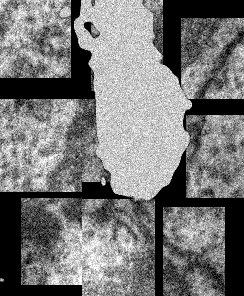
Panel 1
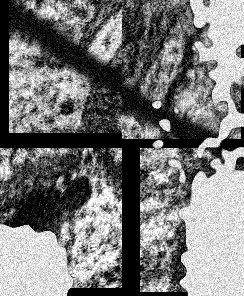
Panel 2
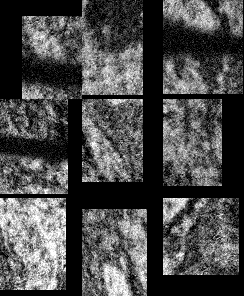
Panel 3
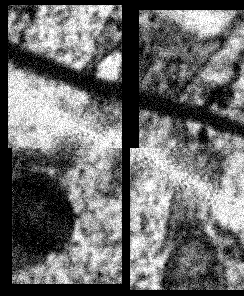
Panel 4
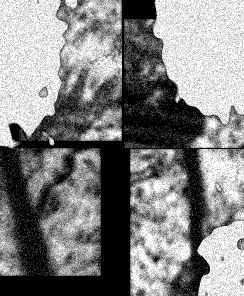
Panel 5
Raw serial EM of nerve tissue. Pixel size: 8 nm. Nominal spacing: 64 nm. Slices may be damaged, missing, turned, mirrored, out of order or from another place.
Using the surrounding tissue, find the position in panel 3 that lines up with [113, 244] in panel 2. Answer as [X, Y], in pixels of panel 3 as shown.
[45, 238]

